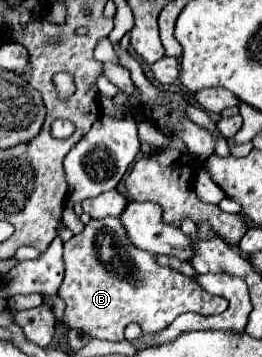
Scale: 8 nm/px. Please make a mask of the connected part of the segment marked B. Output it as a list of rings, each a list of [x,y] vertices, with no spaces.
[[[105,217],[105,219],[91,219],[85,225],[85,231],[79,235],[73,235],[63,245],[63,263],[65,263],[65,277],[59,287],[59,297],[65,301],[65,313],[63,323],[67,327],[85,329],[97,339],[105,341],[121,341],[121,333],[129,323],[139,323],[145,333],[153,333],[169,325],[175,317],[187,311],[195,311],[201,315],[217,315],[223,313],[229,303],[223,297],[211,295],[205,289],[201,289],[197,283],[193,283],[189,277],[169,269],[159,267],[149,251],[143,251],[135,247],[125,237],[125,229],[119,221],[119,217]]]

